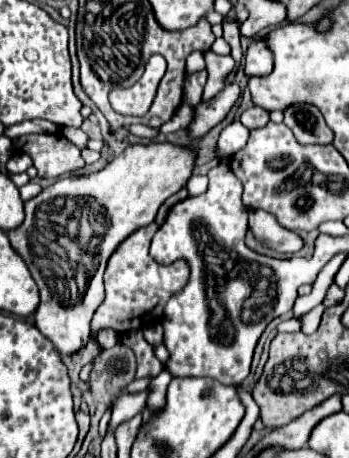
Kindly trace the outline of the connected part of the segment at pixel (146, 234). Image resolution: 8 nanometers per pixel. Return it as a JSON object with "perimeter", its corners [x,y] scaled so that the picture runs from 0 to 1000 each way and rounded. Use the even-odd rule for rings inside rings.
{"perimeter":[[[444,485],[415,498],[398,498],[312,563],[312,576],[301,590],[301,651],[278,672],[261,707],[266,738],[284,716],[324,716],[335,725],[370,725],[370,721],[404,716],[415,707],[415,694],[427,694],[433,686],[438,686],[438,703],[456,703],[473,655],[484,655],[496,638],[513,638],[536,620],[542,585],[524,568],[507,568],[484,581],[461,581],[427,559],[427,533],[450,498],[456,493]]]}

